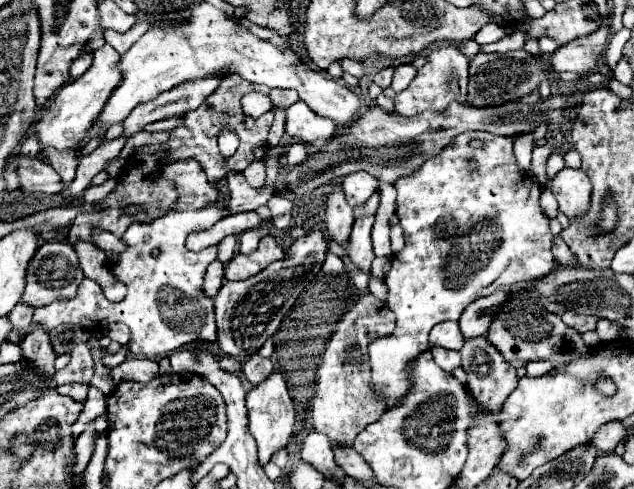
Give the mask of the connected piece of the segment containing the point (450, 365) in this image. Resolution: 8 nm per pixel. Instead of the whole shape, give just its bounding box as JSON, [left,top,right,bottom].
[432,347,460,371]

